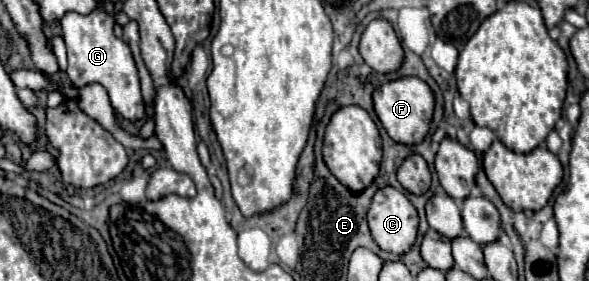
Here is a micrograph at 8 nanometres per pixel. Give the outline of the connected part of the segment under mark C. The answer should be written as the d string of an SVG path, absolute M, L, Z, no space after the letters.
M394 187L380 189L368 211L368 225L376 245L388 253L404 255L418 237L418 213L408 197Z

